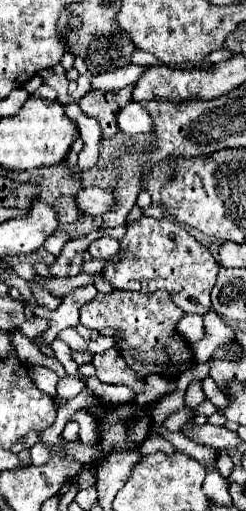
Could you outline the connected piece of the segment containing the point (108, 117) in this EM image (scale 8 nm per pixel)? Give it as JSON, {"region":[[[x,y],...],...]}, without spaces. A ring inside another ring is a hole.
{"region":[[[132,85],[114,91],[114,97],[110,97],[112,93],[86,93],[80,101],[78,107],[92,119],[96,119],[100,123],[102,129],[102,139],[112,137],[118,127],[114,125],[114,113],[118,113],[118,109],[122,109],[122,105],[126,105],[132,99]]]}

